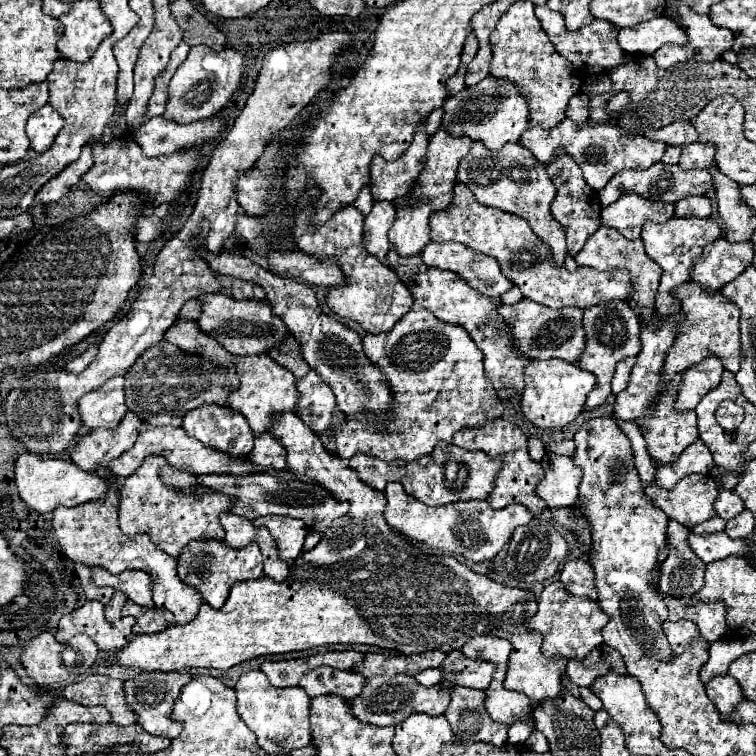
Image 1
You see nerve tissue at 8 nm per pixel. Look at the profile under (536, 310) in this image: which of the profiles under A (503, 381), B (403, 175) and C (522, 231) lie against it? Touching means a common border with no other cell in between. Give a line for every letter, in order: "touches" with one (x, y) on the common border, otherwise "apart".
A: touches (511, 334)
B: apart
C: touches (550, 306)

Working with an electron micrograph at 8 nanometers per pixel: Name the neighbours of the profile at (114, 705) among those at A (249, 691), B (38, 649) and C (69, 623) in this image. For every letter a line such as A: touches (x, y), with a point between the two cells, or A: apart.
A: apart
B: touches (75, 681)
C: apart

